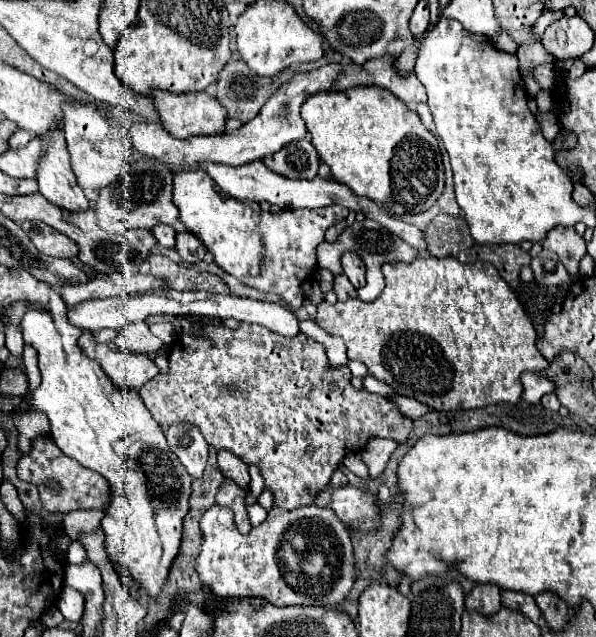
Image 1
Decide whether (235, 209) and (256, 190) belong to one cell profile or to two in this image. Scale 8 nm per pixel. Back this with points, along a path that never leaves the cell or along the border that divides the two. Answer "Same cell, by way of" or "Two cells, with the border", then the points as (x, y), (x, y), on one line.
Two cells, with the border (201, 166), (211, 178), (215, 179), (220, 191), (239, 200), (259, 203)

